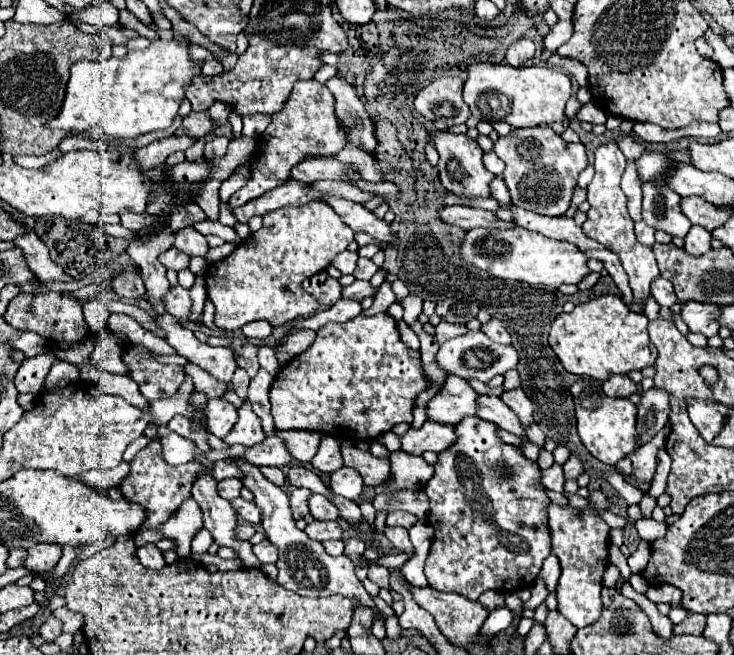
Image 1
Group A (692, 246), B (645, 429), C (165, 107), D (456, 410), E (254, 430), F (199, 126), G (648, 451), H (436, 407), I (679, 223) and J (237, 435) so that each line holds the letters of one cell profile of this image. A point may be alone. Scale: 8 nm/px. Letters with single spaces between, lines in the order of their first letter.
A
B
C
D H
E J
F
G
I

